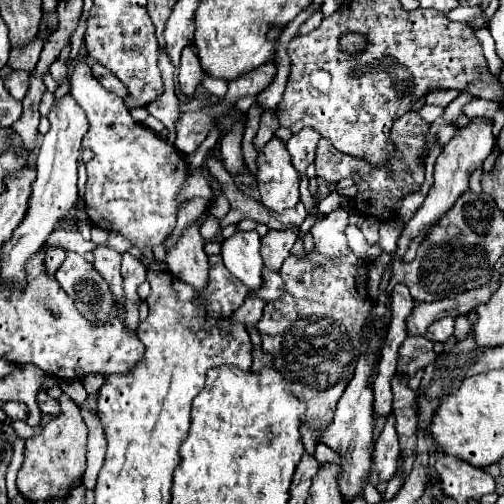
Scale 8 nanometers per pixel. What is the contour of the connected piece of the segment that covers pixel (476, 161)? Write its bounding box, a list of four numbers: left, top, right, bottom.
[395,117,495,259]

